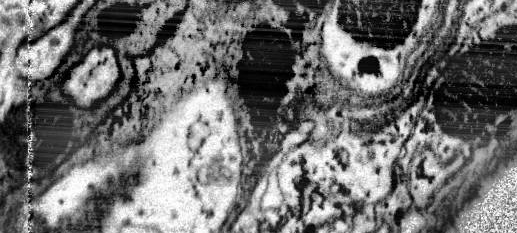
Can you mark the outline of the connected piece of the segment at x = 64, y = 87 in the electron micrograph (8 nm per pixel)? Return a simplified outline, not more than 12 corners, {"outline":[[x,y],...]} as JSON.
{"outline":[[110,47],[90,49],[60,83],[80,109],[116,89],[120,65]]}

